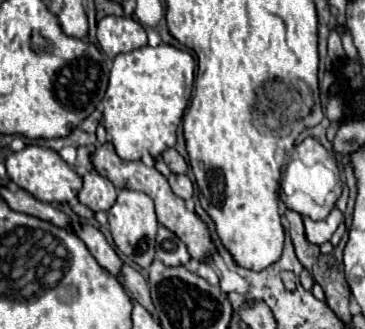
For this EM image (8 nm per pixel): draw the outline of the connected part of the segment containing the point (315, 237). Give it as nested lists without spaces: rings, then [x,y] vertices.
[[[334,207],[330,211],[330,215],[322,221],[312,221],[310,217],[304,217],[304,227],[306,227],[306,237],[310,243],[322,245],[324,241],[330,241],[332,233],[336,231],[336,227],[342,223],[342,213],[338,211],[338,207]]]

